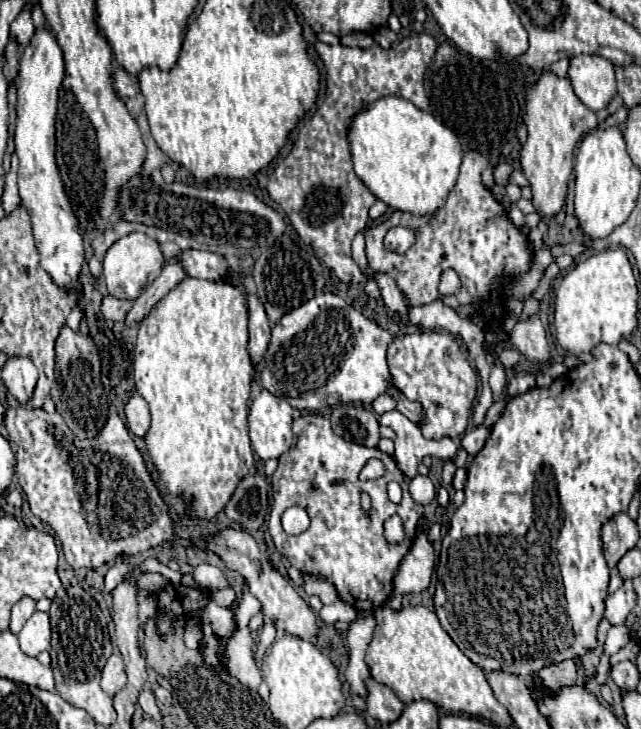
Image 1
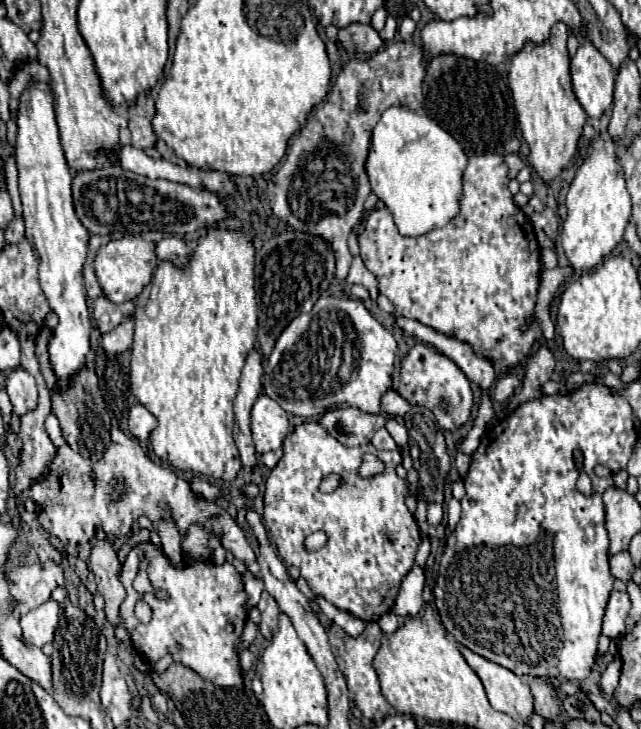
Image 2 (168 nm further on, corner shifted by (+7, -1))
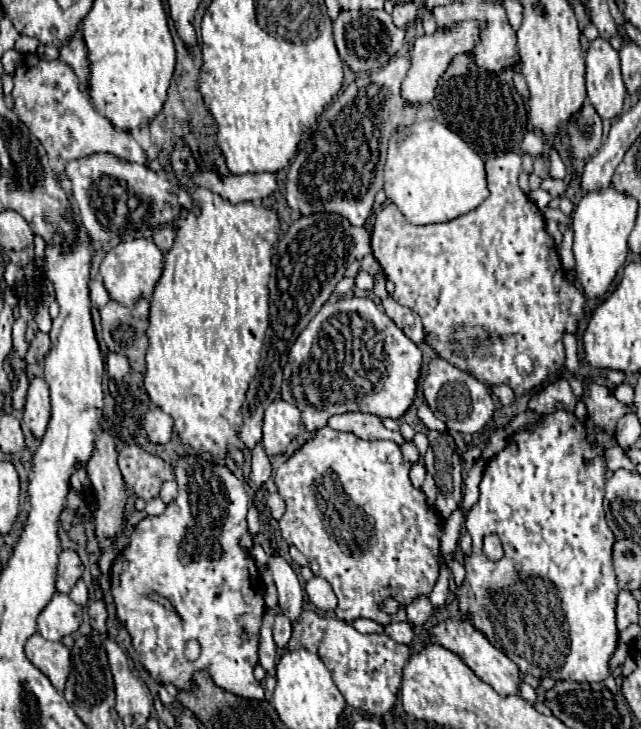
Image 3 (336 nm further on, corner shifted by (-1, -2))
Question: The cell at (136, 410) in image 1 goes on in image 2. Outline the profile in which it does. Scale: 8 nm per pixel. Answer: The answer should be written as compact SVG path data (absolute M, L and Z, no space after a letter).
M134 405L128 413L128 429L130 433L140 439L140 441L146 441L150 437L150 433L154 431L156 427L156 417L144 407L144 405Z

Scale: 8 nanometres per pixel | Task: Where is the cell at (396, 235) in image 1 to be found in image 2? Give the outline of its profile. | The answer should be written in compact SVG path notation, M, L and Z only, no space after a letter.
M390 107L374 127L366 171L372 191L394 215L398 231L418 237L444 227L460 211L462 173L466 165L468 157L462 145L436 121L402 107Z

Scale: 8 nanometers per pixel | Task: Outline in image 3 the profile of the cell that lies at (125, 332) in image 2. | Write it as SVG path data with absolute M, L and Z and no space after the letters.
M110 352L106 364L108 364L108 374L110 374L112 378L116 378L116 380L120 380L124 374L130 372L130 362L128 362L128 358L126 358L124 354Z

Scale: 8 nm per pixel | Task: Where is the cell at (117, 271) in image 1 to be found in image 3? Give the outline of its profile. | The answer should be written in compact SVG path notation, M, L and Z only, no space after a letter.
M146 238L120 242L104 256L100 264L100 274L102 274L104 286L110 292L110 298L124 306L132 306L138 298L150 300L154 284L160 278L160 272L162 272L162 252L152 240L146 240Z

